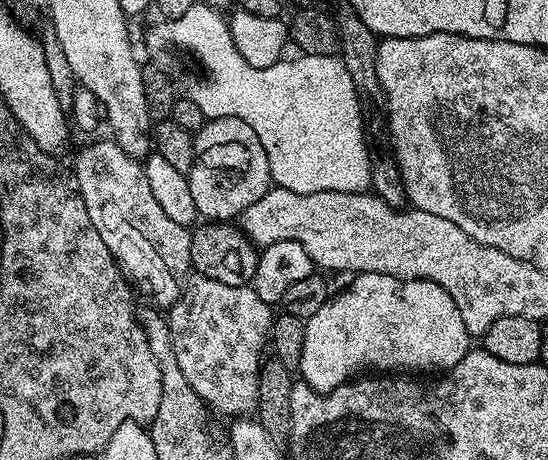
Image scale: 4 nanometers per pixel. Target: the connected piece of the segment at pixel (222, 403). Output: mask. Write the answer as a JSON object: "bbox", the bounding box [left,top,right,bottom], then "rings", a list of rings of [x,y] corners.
{"bbox":[166,273,274,418],"rings":[[[193,273],[166,317],[178,368],[207,407],[241,418],[257,409],[262,352],[270,342],[274,312],[251,285],[221,284]]]}

